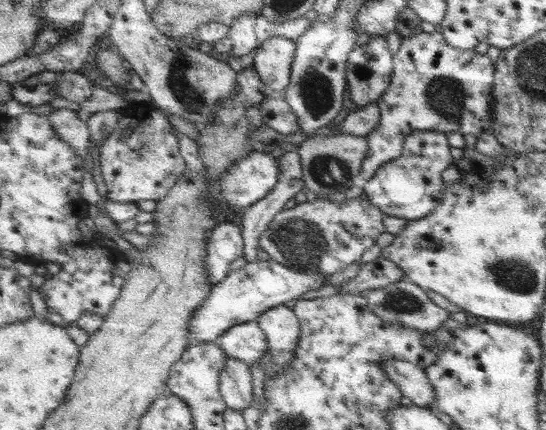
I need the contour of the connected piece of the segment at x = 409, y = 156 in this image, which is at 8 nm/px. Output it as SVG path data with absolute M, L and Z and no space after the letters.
M415 132L407 138L405 142L405 150L403 150L403 158L397 158L393 164L397 164L397 168L405 168L405 172L409 174L409 178L413 180L411 186L411 202L389 202L389 196L383 188L383 182L379 182L379 178L363 182L363 192L369 194L369 198L387 214L387 216L397 216L397 218L405 218L409 222L413 220L421 220L421 218L429 218L429 214L433 214L441 204L443 204L443 196L447 194L447 184L443 182L443 172L455 164L453 154L451 154L451 144L445 136L445 132Z

